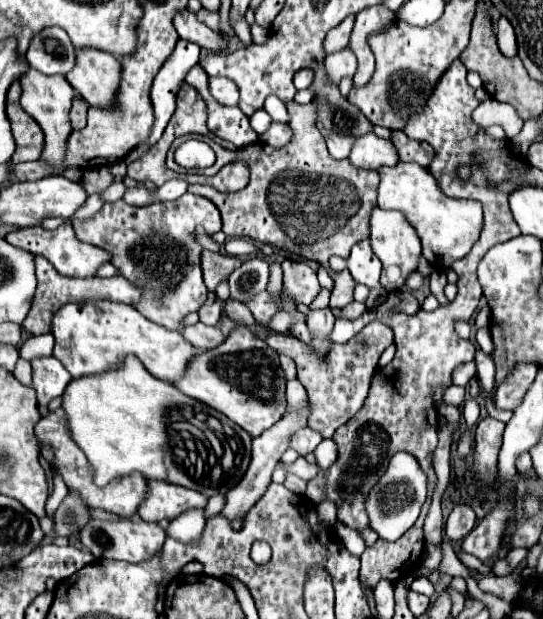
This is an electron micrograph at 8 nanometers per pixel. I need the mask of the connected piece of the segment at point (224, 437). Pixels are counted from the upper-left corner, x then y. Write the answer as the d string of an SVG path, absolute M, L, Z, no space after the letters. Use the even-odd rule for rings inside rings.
M132 355L116 371L106 371L106 373L98 373L98 375L86 375L80 379L72 379L62 395L62 407L68 415L68 427L70 427L72 439L78 443L80 449L84 449L90 465L94 467L94 483L96 485L106 485L108 481L112 481L120 475L130 475L130 473L138 471L146 479L160 479L166 483L176 483L180 487L196 489L208 497L226 495L232 487L236 487L242 481L244 471L248 469L252 437L246 431L242 431L238 425L234 425L228 417L224 417L220 421L216 417L212 417L212 415L218 415L218 411L214 411L214 409L208 411L206 405L204 407L198 407L198 405L200 405L200 401L180 393L172 383L160 381L154 375L150 375L146 371L146 367ZM180 431L192 433L192 437L196 441L200 439L202 447L214 455L212 465L216 465L216 467L220 465L220 469L218 471L216 469L212 469L212 471L188 469L190 459L186 457L188 451L180 437ZM222 461L234 461L234 463L228 463L228 471L226 471L226 469L222 469Z

